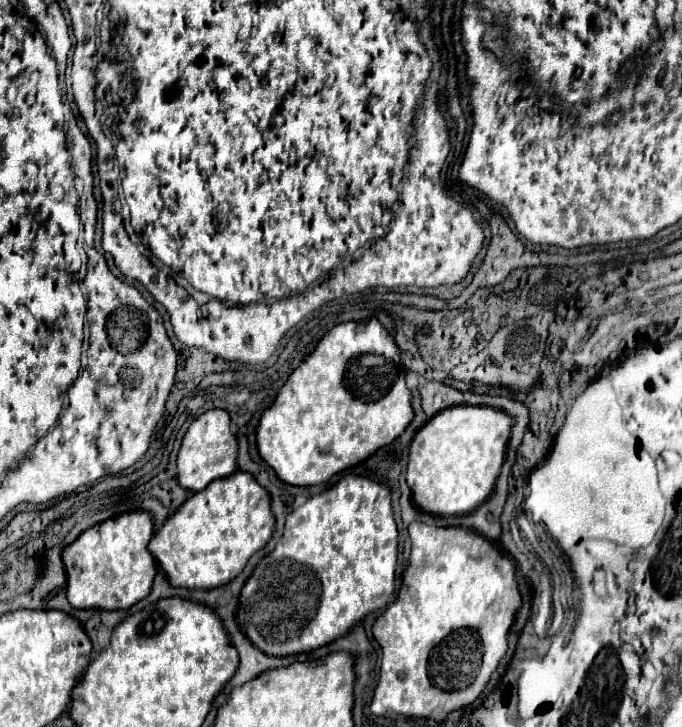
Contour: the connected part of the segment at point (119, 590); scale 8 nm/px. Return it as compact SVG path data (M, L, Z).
M129 511L83 531L61 553L67 573L67 599L77 609L117 611L135 605L151 591L157 573L155 559L147 551L153 535L153 515Z

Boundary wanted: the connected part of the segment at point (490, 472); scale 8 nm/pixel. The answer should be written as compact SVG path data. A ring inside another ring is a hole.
M459 405L439 411L413 437L407 463L407 485L413 503L431 515L465 515L487 499L505 461L511 417L491 407Z

